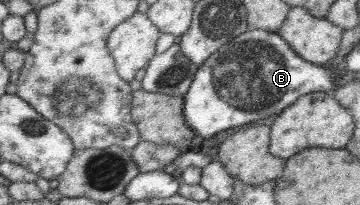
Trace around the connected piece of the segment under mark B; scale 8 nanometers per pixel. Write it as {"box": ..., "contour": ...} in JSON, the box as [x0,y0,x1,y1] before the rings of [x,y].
{"box":[183,28,340,141],"contour":[[[249,28],[247,32],[232,38],[199,67],[189,89],[184,94],[183,113],[190,129],[198,135],[198,141],[214,138],[218,133],[242,126],[248,122],[278,114],[290,106],[299,96],[318,91],[332,92],[336,77],[340,77],[337,68],[310,63],[296,54],[274,31]]]}

